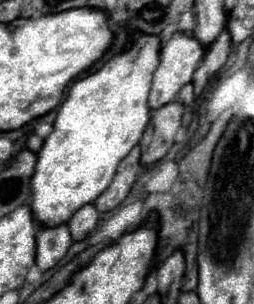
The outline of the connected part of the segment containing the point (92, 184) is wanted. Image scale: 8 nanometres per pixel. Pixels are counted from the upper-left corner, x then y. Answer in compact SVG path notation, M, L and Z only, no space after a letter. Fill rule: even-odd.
M129 30L127 36L131 48L113 54L109 60L103 62L103 66L97 72L89 74L87 78L79 78L69 86L67 100L61 104L57 112L53 132L45 138L45 144L37 154L39 160L35 166L35 174L31 178L31 192L33 192L31 210L47 226L67 222L75 210L79 210L83 204L91 204L111 184L117 164L141 140L143 130L149 122L151 110L147 100L149 100L153 72L159 66L161 36L145 34L141 30Z

